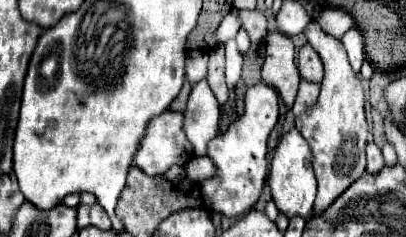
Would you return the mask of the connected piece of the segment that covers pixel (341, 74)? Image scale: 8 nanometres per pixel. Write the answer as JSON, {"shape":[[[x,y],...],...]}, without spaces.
{"shape":[[[311,21],[303,33],[307,37],[307,43],[319,53],[325,67],[325,79],[321,83],[321,95],[317,105],[297,117],[297,129],[307,139],[313,151],[313,167],[319,183],[313,209],[315,215],[329,207],[331,201],[335,201],[353,181],[357,181],[357,177],[365,173],[365,145],[369,127],[365,121],[363,85],[359,75],[353,73],[349,59],[345,57],[345,47],[341,45],[341,39],[325,33],[317,21]]]}

